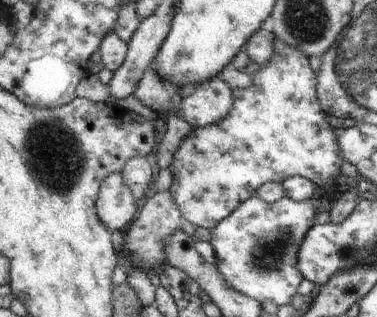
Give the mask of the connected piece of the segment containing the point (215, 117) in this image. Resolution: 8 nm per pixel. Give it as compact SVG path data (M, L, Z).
M217 76L209 82L195 84L193 94L183 96L178 112L170 108L170 114L185 120L193 128L203 128L227 119L235 102L234 89Z

